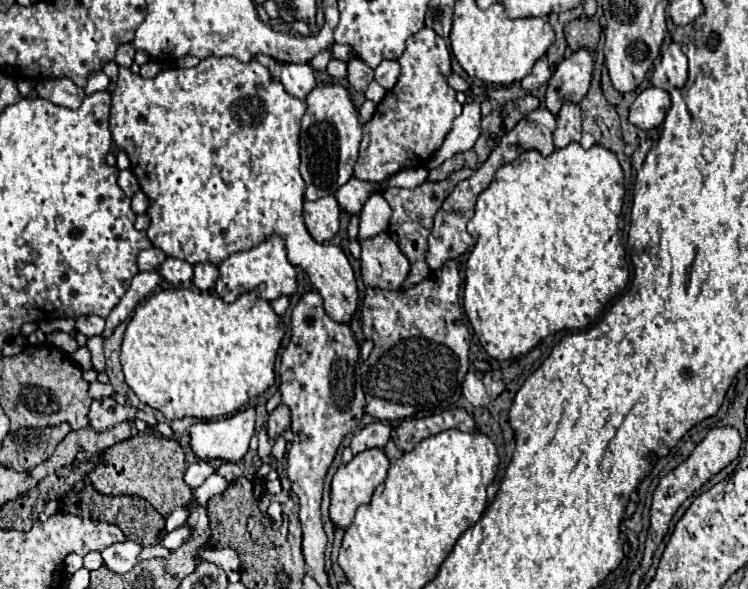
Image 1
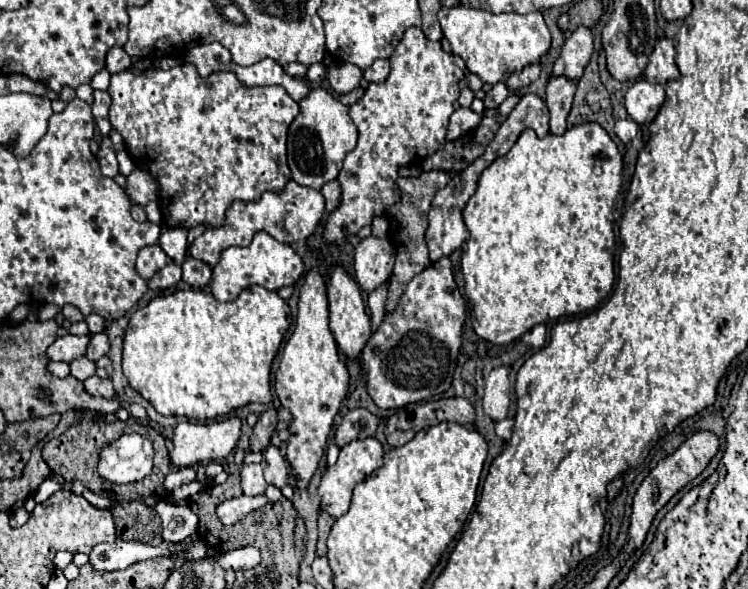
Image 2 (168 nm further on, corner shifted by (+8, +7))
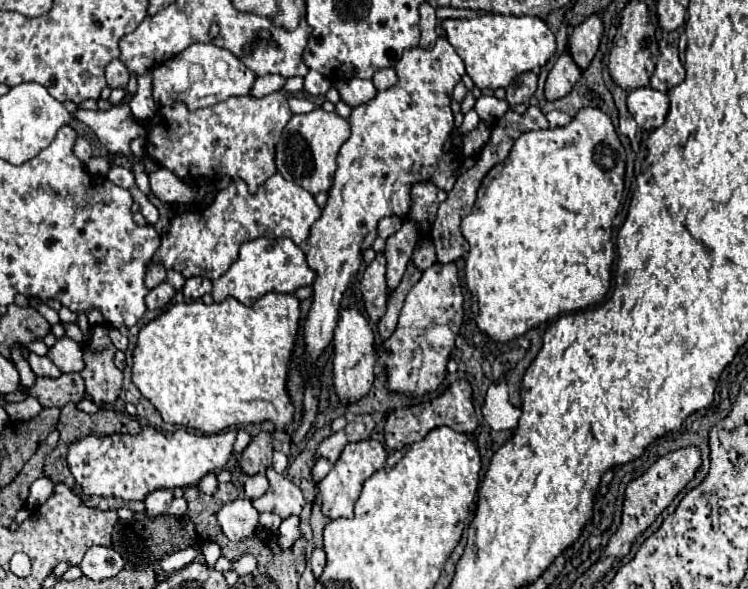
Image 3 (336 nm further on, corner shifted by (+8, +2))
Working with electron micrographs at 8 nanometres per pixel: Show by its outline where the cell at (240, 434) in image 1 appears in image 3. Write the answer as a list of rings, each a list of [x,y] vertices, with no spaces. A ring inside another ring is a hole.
[[[142,426],[142,430],[132,436],[132,434],[110,434],[110,436],[86,436],[82,440],[76,440],[70,444],[68,448],[68,468],[76,480],[76,484],[80,484],[82,492],[86,496],[114,496],[114,498],[122,498],[122,500],[144,500],[150,492],[158,490],[158,488],[192,488],[196,486],[208,472],[218,472],[224,468],[224,464],[230,460],[232,456],[232,444],[236,440],[236,430],[226,430],[226,432],[218,432],[218,434],[190,434],[188,430],[180,428],[174,434],[166,436],[162,432],[158,432],[152,426]]]

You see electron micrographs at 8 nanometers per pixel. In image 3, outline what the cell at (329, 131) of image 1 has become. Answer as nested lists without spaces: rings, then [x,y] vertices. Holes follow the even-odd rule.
[[[316,108],[310,114],[294,114],[276,144],[276,170],[286,180],[306,188],[310,194],[328,192],[334,180],[338,150],[348,136],[350,124],[336,112],[324,112]]]

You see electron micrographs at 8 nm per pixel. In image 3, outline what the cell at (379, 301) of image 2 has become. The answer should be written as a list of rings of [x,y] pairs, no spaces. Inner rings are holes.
[[[404,220],[402,228],[390,236],[386,240],[386,262],[388,262],[388,272],[386,272],[386,280],[388,280],[388,288],[394,290],[398,286],[398,282],[402,280],[402,274],[410,262],[414,244],[418,242],[420,236],[420,226],[412,220]]]

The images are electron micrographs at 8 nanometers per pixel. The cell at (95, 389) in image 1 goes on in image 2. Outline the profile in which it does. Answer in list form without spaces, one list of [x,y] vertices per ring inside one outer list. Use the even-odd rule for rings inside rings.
[[[80,357],[70,363],[70,371],[72,371],[72,377],[76,377],[78,381],[86,381],[88,377],[96,375],[96,365],[88,357]]]

